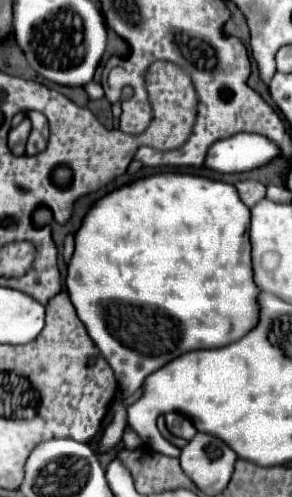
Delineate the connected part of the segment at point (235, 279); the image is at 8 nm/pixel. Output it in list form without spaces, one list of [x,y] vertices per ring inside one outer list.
[[[153,174],[147,178],[141,178],[133,184],[127,184],[119,190],[113,190],[87,212],[79,232],[75,234],[75,252],[67,268],[65,284],[71,296],[71,302],[77,310],[77,316],[85,324],[89,336],[101,350],[101,354],[107,358],[109,366],[115,372],[115,378],[121,388],[121,396],[131,396],[135,390],[139,390],[149,374],[163,368],[167,362],[177,358],[179,354],[191,352],[191,350],[203,350],[203,348],[221,348],[227,346],[239,338],[243,338],[255,324],[259,322],[259,288],[253,280],[253,264],[251,264],[251,240],[249,240],[249,222],[251,222],[251,210],[241,202],[237,188],[227,182],[193,176],[193,174]]]

